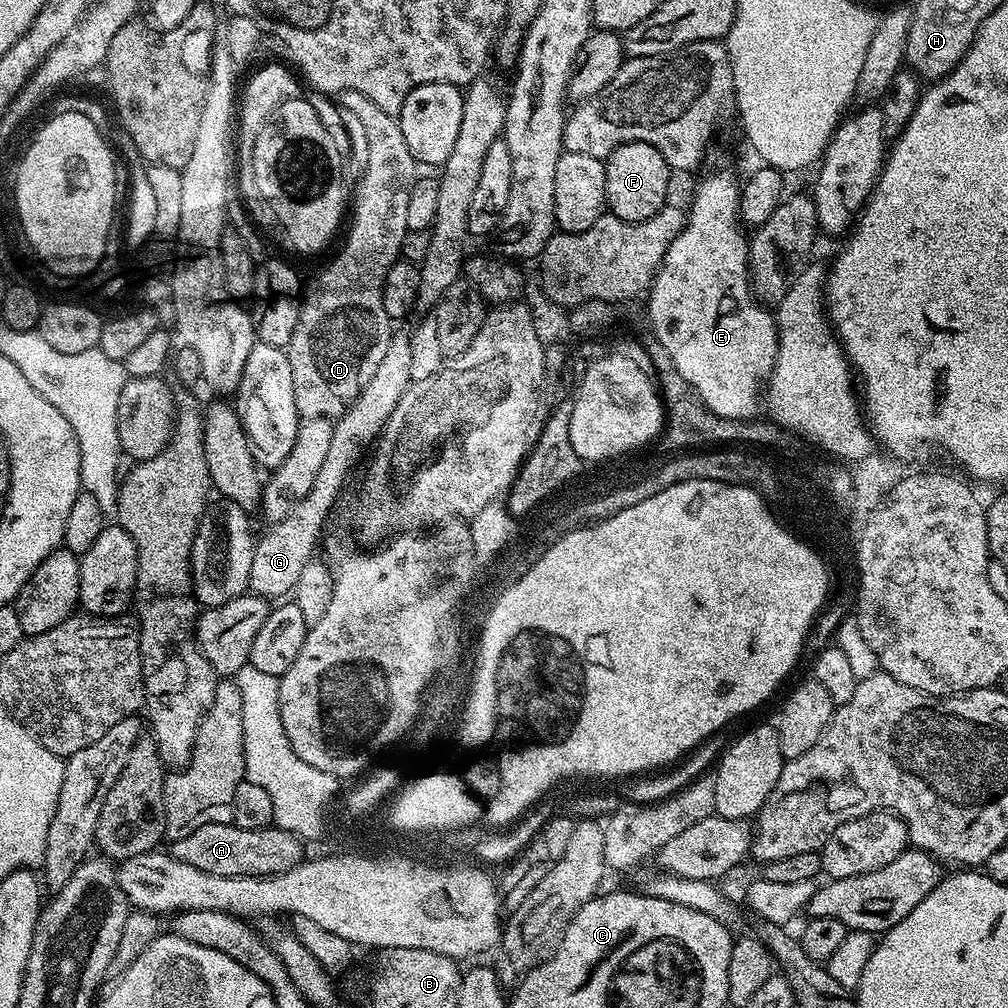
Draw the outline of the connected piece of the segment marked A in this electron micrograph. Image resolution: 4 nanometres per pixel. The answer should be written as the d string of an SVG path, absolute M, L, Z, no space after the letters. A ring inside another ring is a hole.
M234 823L207 824L206 826L198 826L198 830L194 830L194 834L186 834L186 838L171 841L170 854L190 866L196 866L198 870L206 870L206 874L277 876L278 873L285 872L287 868L293 868L301 859L302 853L300 853L299 846L301 847L297 837L275 826L269 826L262 830L242 830Z

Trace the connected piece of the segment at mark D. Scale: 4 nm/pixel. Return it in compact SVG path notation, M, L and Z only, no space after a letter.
M358 90L339 93L338 104L345 113L348 111L350 115L356 116L360 123L360 132L368 143L368 161L356 184L356 197L350 200L352 225L348 228L348 241L333 258L332 265L322 269L309 288L307 285L302 296L298 325L286 345L295 406L303 419L338 418L370 382L386 354L394 335L394 324L384 308L384 279L393 264L401 259L400 247L409 231L406 226L406 202L410 202L410 190L414 190L418 179L416 159L406 147L406 137L402 135L402 126L397 117L386 114L386 110L370 102L366 94L358 94Z

